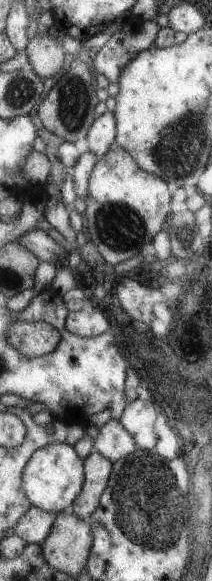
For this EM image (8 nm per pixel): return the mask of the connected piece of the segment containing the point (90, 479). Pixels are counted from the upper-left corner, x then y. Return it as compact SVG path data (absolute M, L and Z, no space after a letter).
M94 451L92 455L83 459L83 466L86 470L86 483L70 511L80 519L89 519L99 508L103 493L110 483L114 464Z

